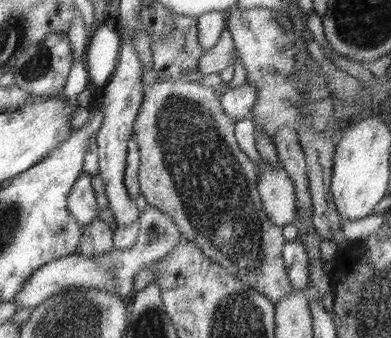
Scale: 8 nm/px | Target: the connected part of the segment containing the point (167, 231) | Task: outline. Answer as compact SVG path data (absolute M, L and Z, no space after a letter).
M147 205L143 208L138 228L140 228L139 239L132 248L120 249L114 247L110 252L97 256L97 260L105 262L105 266L113 266L115 268L115 276L117 276L116 294L122 299L131 300L134 294L134 282L136 274L144 268L146 264L155 262L164 258L183 238L178 229L178 225L174 223L172 217L162 213L158 208Z

